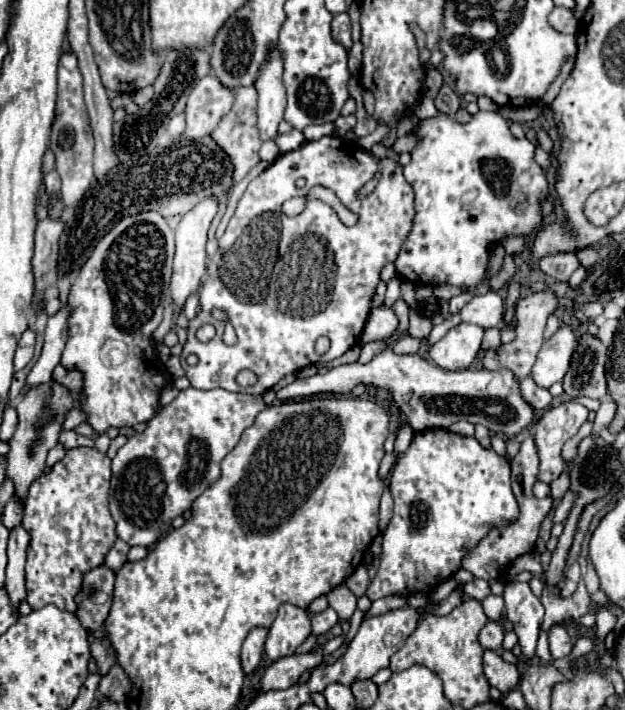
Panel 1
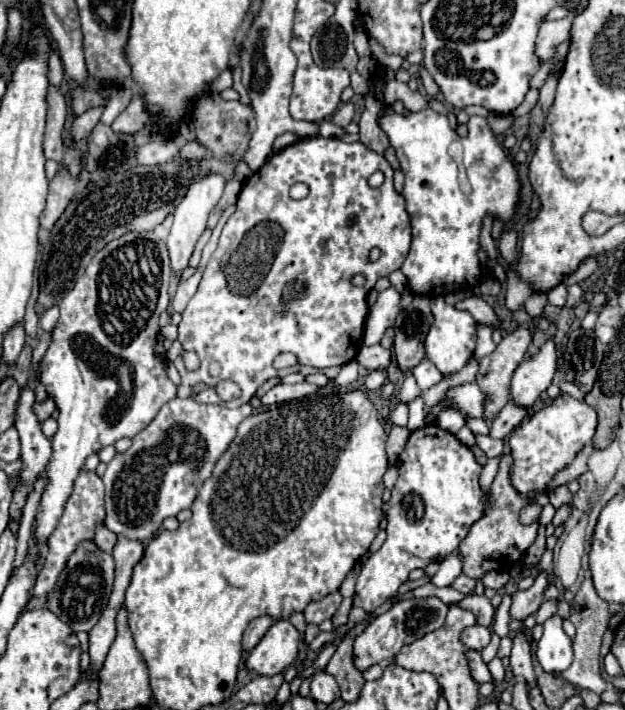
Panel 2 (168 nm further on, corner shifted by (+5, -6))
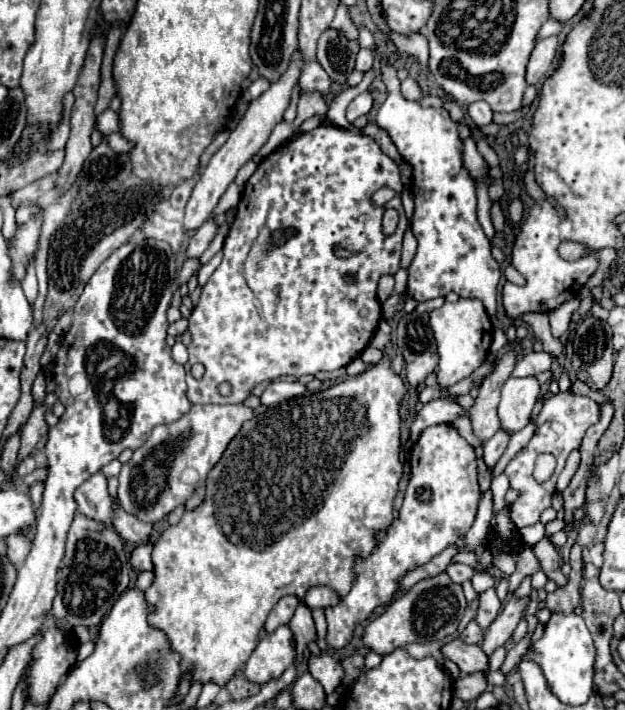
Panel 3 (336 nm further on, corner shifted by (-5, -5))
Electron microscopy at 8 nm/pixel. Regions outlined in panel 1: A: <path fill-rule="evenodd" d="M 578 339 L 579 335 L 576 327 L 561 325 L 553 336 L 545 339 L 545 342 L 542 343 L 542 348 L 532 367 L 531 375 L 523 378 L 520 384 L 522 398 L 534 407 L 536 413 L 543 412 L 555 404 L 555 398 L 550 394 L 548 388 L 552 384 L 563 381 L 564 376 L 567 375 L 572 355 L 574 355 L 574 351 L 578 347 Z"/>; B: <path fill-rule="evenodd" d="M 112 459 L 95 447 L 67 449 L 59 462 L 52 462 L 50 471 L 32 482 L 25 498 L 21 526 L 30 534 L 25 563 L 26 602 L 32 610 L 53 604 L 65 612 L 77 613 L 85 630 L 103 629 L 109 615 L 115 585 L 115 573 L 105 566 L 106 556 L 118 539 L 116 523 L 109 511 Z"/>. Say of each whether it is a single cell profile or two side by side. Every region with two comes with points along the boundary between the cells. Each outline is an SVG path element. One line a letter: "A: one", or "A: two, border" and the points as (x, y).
A: two, border (531, 375), (539, 385), (547, 388)
B: two, border (104, 565), (97, 565), (83, 575), (81, 588), (75, 595), (77, 612)

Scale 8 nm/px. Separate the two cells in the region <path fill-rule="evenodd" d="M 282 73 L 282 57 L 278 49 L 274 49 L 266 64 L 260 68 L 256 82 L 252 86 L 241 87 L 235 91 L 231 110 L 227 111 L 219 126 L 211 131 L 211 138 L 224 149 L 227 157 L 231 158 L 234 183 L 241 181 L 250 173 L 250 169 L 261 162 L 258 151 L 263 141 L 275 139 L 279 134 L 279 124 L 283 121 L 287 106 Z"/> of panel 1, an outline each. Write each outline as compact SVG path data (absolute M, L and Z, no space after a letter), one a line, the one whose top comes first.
M278 49L271 51L266 64L260 68L253 86L258 91L257 128L262 141L275 139L287 106L287 96L282 82L283 62Z
M253 85L238 88L235 91L235 99L231 110L227 111L219 126L211 131L211 138L224 149L227 157L231 158L231 165L234 168L234 183L241 181L250 173L250 169L261 162L258 151L263 141L257 128L257 97L258 91Z

